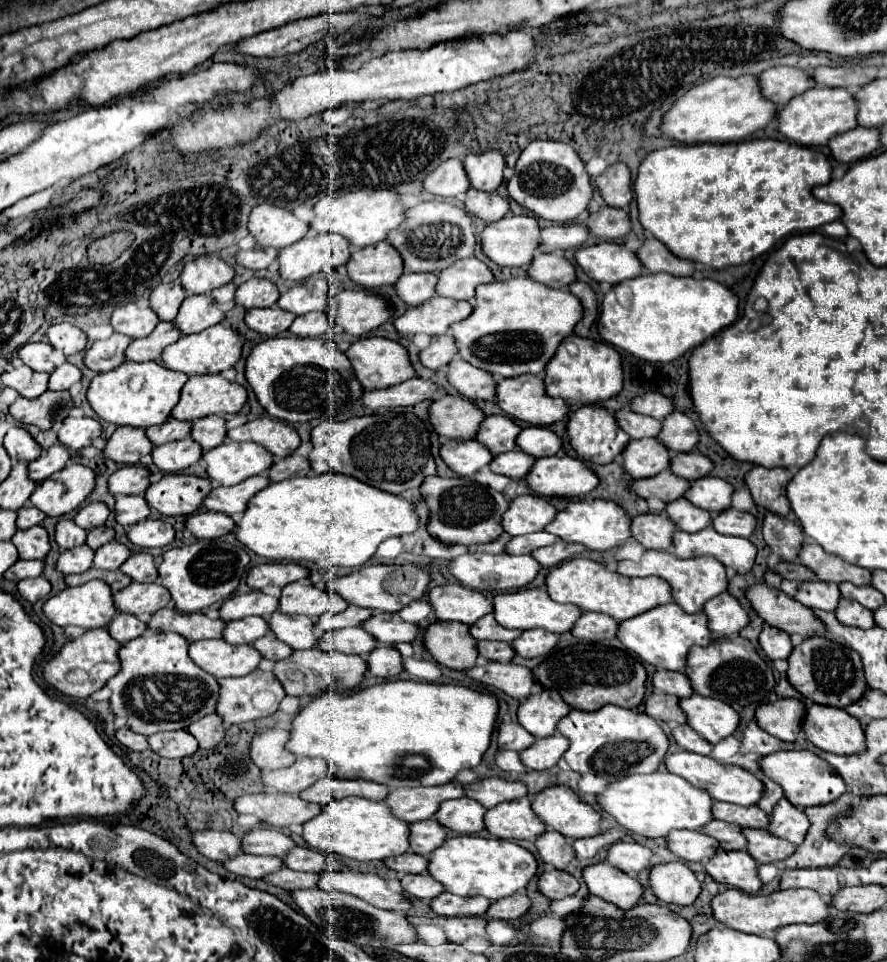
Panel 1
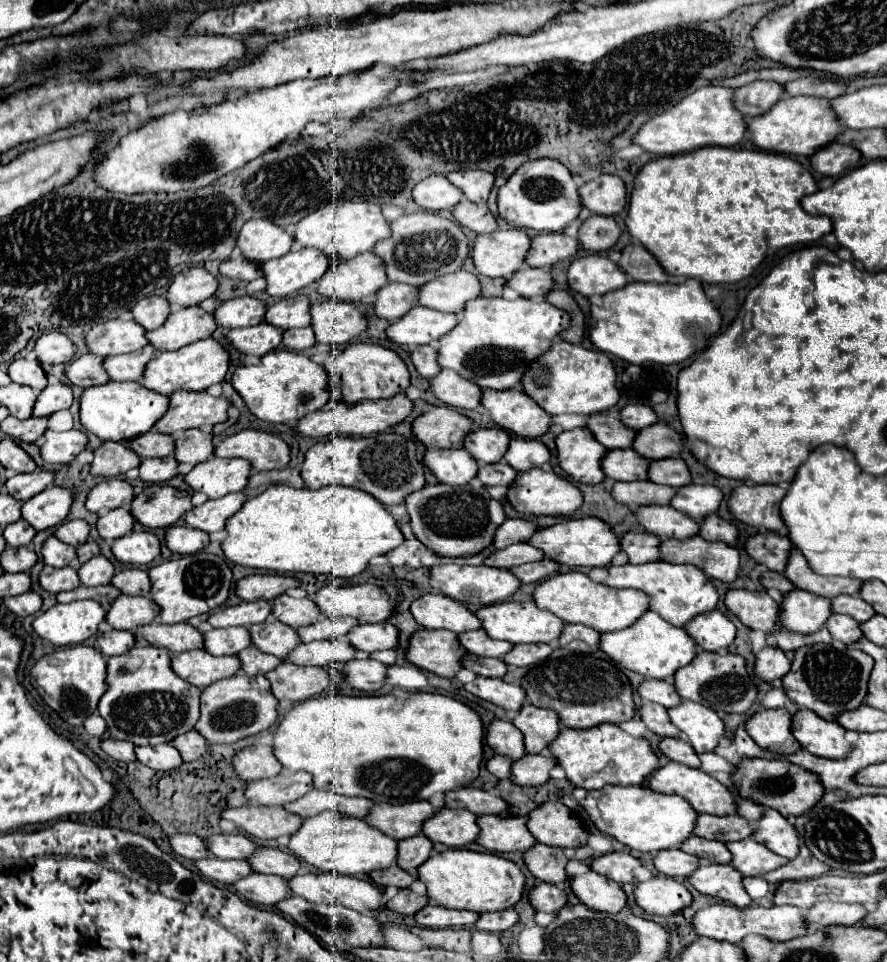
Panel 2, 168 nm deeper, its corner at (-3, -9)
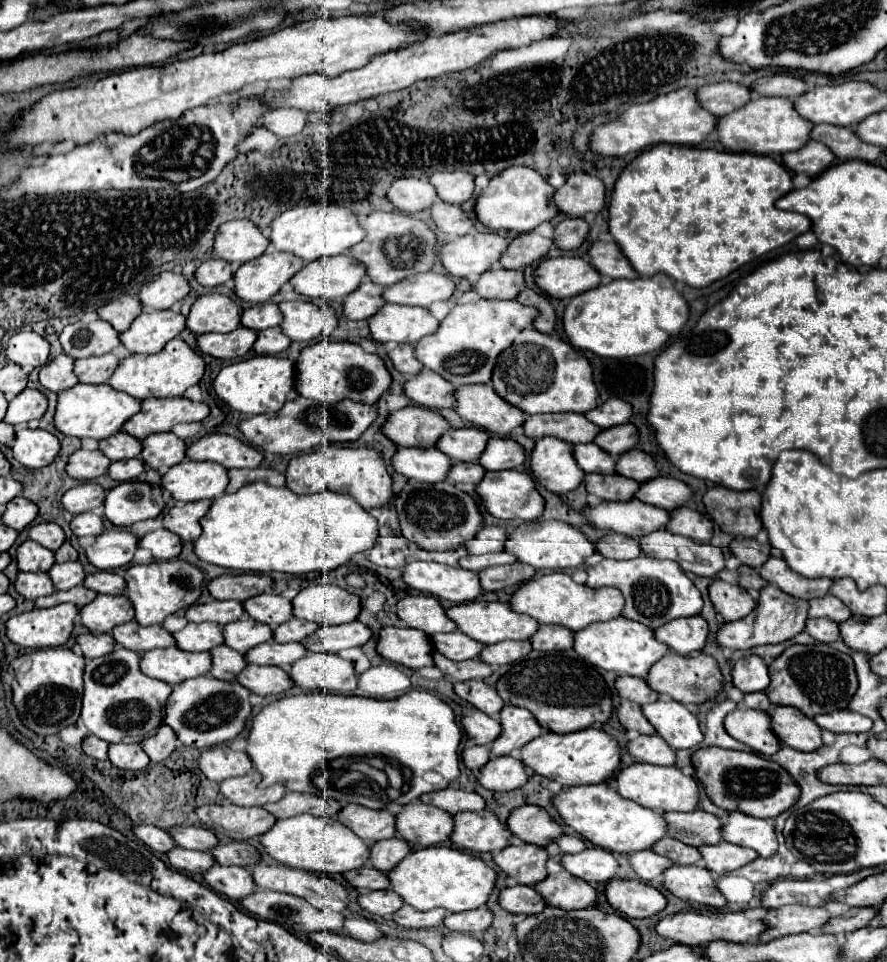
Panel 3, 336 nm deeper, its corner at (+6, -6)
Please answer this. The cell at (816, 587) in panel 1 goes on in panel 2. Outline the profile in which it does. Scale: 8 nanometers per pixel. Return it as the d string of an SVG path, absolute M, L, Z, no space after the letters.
M796 588L784 596L780 622L784 628L792 632L810 634L820 630L830 614L832 614L832 602L828 598Z

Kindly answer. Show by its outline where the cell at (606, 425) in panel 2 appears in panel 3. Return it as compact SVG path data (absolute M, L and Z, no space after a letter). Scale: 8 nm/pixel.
M545 413L529 415L523 423L525 435L531 439L557 437L567 443L591 443L601 431L581 413Z

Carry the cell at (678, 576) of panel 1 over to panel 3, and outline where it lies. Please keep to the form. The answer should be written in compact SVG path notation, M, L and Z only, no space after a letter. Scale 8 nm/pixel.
M645 555L629 561L603 559L595 567L589 567L587 575L587 587L591 589L617 587L625 599L621 615L631 621L639 621L651 629L657 629L679 617L699 615L703 607L701 593L675 561L659 561Z

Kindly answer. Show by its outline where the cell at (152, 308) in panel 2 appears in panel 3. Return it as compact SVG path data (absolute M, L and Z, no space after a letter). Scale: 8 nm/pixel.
M123 295L115 301L109 301L101 307L97 307L97 315L103 321L109 321L113 325L113 329L119 333L125 331L139 313L141 313L141 303L133 295Z

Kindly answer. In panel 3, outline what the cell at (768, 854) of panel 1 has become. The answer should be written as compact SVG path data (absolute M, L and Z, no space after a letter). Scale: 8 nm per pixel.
M721 841L719 845L703 845L699 847L699 853L703 857L703 865L715 875L731 873L741 865L747 865L749 861L757 859L757 853L753 849L725 843L725 841Z

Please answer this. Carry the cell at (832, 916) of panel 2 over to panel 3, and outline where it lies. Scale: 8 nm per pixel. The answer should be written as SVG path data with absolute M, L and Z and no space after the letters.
M787 905L779 909L769 909L763 917L767 933L759 937L757 943L773 941L775 937L805 933L811 929L821 929L829 921L825 907L807 907L807 905Z

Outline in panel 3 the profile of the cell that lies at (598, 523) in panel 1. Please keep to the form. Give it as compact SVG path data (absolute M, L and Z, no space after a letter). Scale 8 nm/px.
M529 521L519 525L513 533L509 533L503 551L511 553L517 557L517 561L531 565L533 569L551 569L551 571L561 571L561 569L571 569L579 567L585 563L587 557L595 553L595 545L575 527L563 521Z

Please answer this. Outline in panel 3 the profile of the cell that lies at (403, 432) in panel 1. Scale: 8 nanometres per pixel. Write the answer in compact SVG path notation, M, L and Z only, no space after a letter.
M329 443L325 447L313 449L309 453L301 453L293 457L285 471L287 487L293 493L307 495L307 493L321 493L321 491L333 491L351 495L363 509L383 507L393 491L391 491L391 477L387 473L387 467L375 449L353 449L347 445L335 445Z

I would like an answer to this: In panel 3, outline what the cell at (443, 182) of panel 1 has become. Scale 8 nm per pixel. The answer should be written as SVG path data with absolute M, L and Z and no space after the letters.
M407 177L407 179L397 179L389 191L387 199L405 213L417 213L423 209L429 209L433 201L437 199L435 187L429 185L429 181Z

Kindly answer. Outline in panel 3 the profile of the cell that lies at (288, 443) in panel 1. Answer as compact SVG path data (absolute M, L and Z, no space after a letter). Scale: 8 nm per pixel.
M203 435L187 447L191 461L211 461L225 469L233 467L259 467L263 453L249 443L243 443L231 435Z

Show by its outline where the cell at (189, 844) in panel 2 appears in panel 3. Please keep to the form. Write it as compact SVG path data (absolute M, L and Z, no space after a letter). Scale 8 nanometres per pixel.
M137 825L137 827L133 827L131 831L133 831L133 835L135 835L139 841L143 841L151 851L167 853L167 851L171 851L171 849L175 847L173 839L171 839L163 829L155 827L155 825Z

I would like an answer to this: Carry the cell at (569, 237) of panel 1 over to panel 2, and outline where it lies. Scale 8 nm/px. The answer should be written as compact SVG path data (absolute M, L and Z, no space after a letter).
M564 232L538 234L532 238L532 248L526 256L526 264L534 268L548 268L564 258L572 258L578 252L578 248L578 240L570 238Z

